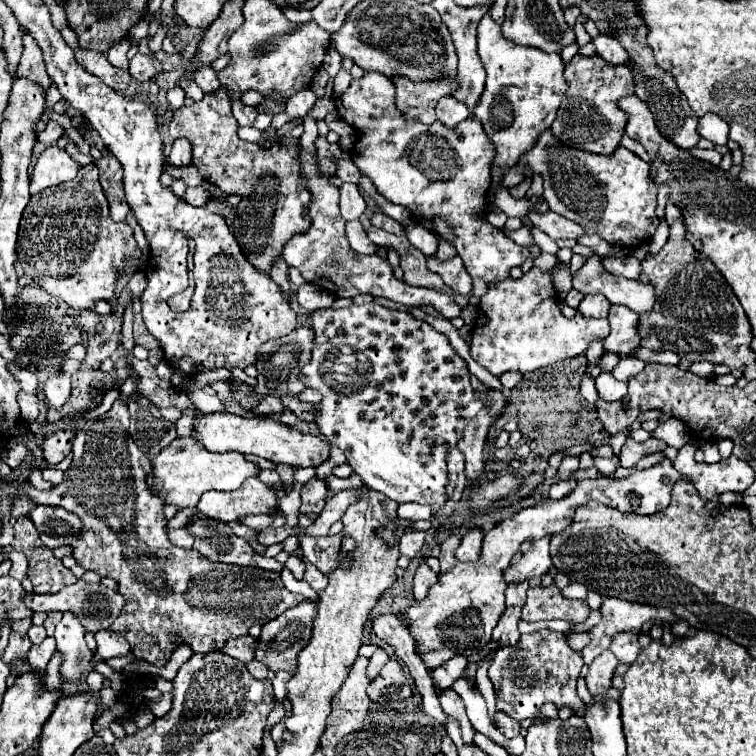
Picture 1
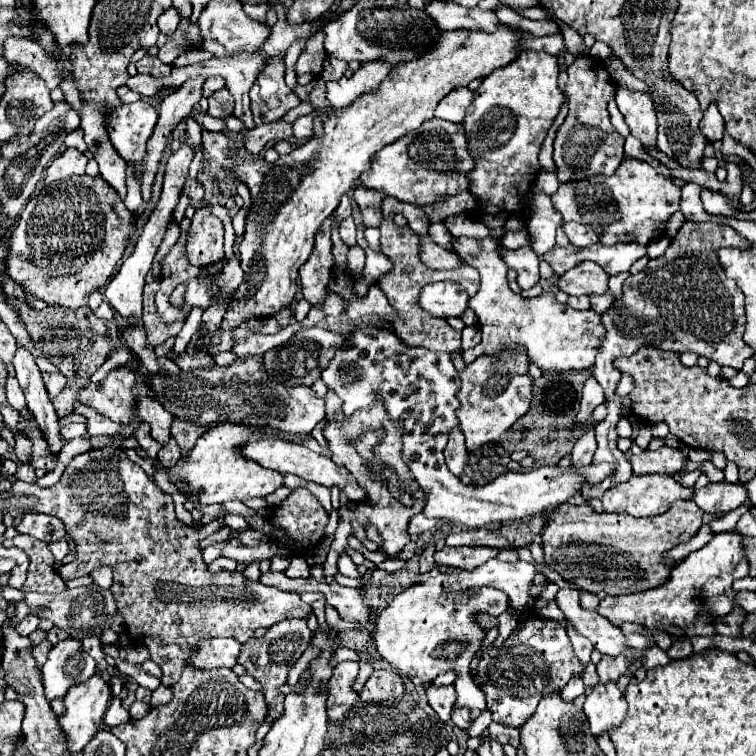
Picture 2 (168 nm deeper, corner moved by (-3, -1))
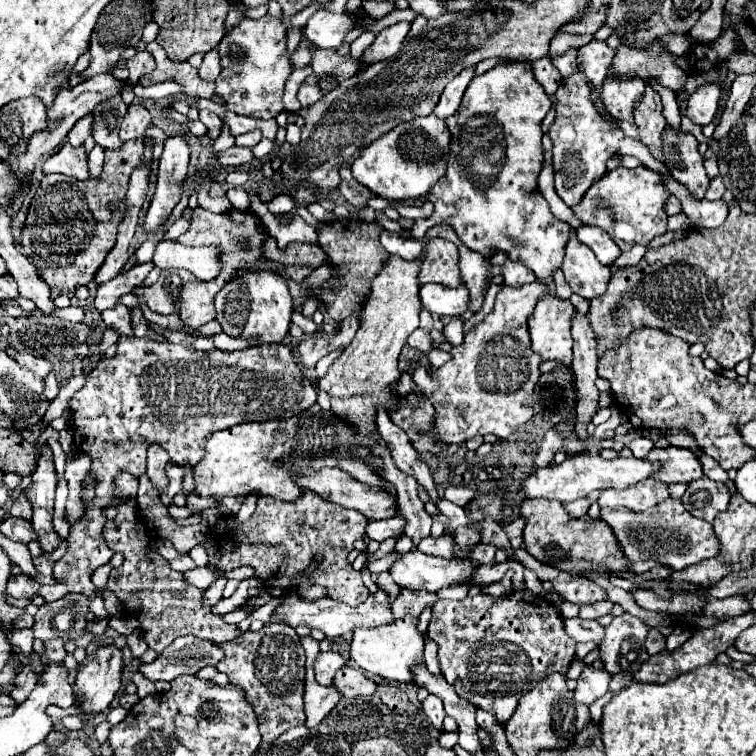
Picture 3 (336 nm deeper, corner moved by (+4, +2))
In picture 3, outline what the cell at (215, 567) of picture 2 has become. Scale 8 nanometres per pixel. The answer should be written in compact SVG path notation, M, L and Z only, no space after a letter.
M178 555L174 561L170 561L170 567L174 569L174 571L178 571L180 573L186 573L186 571L190 571L190 569L194 569L196 567L194 561L188 555Z

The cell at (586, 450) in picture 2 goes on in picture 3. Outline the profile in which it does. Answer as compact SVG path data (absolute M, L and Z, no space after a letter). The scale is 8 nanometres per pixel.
M576 313L572 323L573 361L572 371L576 373L576 435L584 445L588 443L586 427L592 423L592 417L598 411L598 397L600 391L596 387L598 379L598 355L596 355L596 341L592 327L586 315Z

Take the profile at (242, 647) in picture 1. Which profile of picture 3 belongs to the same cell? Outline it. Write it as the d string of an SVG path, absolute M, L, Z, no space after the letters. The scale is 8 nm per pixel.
M184 635L174 639L172 645L168 645L156 661L140 665L138 671L142 671L150 681L172 681L184 673L194 675L206 665L218 665L222 657L224 651L220 651L218 643L194 635Z

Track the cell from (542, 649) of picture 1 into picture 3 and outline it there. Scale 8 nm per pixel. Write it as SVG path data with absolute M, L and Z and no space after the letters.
M528 589L514 591L508 597L476 595L462 601L438 599L432 607L428 637L438 643L438 661L442 665L442 673L456 689L456 693L462 699L468 699L470 703L480 705L484 711L492 713L500 723L512 717L516 711L516 701L520 701L520 693L528 693L536 681L542 681L548 677L548 673L554 671L566 675L576 651L576 641L564 633L564 623L558 609Z

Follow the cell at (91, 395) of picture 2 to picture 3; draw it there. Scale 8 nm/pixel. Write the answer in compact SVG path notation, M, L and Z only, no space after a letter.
M120 337L118 349L112 359L102 359L100 365L88 375L84 387L74 393L70 399L70 409L74 415L74 443L80 451L92 455L90 475L98 481L96 497L88 503L82 521L70 527L68 535L68 553L56 561L54 577L60 583L68 585L68 591L88 593L92 599L90 611L96 619L106 619L108 611L104 607L102 597L94 597L96 587L90 581L90 575L96 567L110 561L112 551L108 549L102 527L106 517L102 513L104 507L114 505L118 499L124 499L112 485L118 471L128 471L134 477L146 473L146 445L152 441L162 443L168 451L170 461L176 465L194 465L204 457L204 445L208 437L218 429L228 429L246 421L268 421L268 419L286 419L310 409L316 403L316 391L312 383L304 377L300 365L294 361L294 355L286 345L270 345L268 349L248 347L244 351L220 351L212 349L204 355L204 351L192 349L192 345L172 345L172 343L156 343L148 337Z

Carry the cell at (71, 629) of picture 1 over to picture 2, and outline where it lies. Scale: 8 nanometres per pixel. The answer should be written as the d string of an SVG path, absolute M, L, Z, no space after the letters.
M75 638L57 644L47 662L41 668L41 684L45 688L45 698L63 700L67 690L95 674L97 662L81 650L81 642Z

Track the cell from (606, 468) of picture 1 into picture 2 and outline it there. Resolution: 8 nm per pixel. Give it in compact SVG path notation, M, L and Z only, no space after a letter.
M685 222L663 256L649 260L649 264L635 276L629 276L623 284L621 300L601 314L605 326L605 338L601 340L597 362L593 366L593 376L601 384L607 398L607 418L595 424L597 452L593 464L615 464L615 472L599 484L599 488L583 488L583 500L601 498L611 486L625 482L633 476L629 458L617 450L617 422L621 412L621 398L615 394L621 372L615 368L615 360L631 356L639 348L653 346L659 350L675 352L695 352L707 356L719 366L733 366L741 370L743 362L749 358L749 346L743 342L745 332L745 306L743 292L737 288L735 280L727 278L719 258L719 248L747 248L751 242L735 232L731 226L719 226L715 222Z

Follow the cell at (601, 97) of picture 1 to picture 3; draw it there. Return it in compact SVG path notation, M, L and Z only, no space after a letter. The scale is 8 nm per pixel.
M574 71L570 77L566 77L556 91L556 99L558 99L556 119L548 129L548 135L554 143L552 169L554 169L556 193L568 207L574 207L576 203L580 203L586 189L606 173L606 161L614 157L616 153L622 156L634 156L648 169L670 173L670 169L664 163L656 161L641 141L630 139L620 129L614 129L612 125L608 125L596 111L590 95L592 95L592 87L582 71Z

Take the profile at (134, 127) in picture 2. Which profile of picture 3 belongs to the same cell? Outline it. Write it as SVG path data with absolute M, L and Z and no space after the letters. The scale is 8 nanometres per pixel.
M132 103L126 111L126 117L122 121L122 127L119 130L120 139L125 142L128 140L142 137L142 133L150 127L150 113L144 105Z

